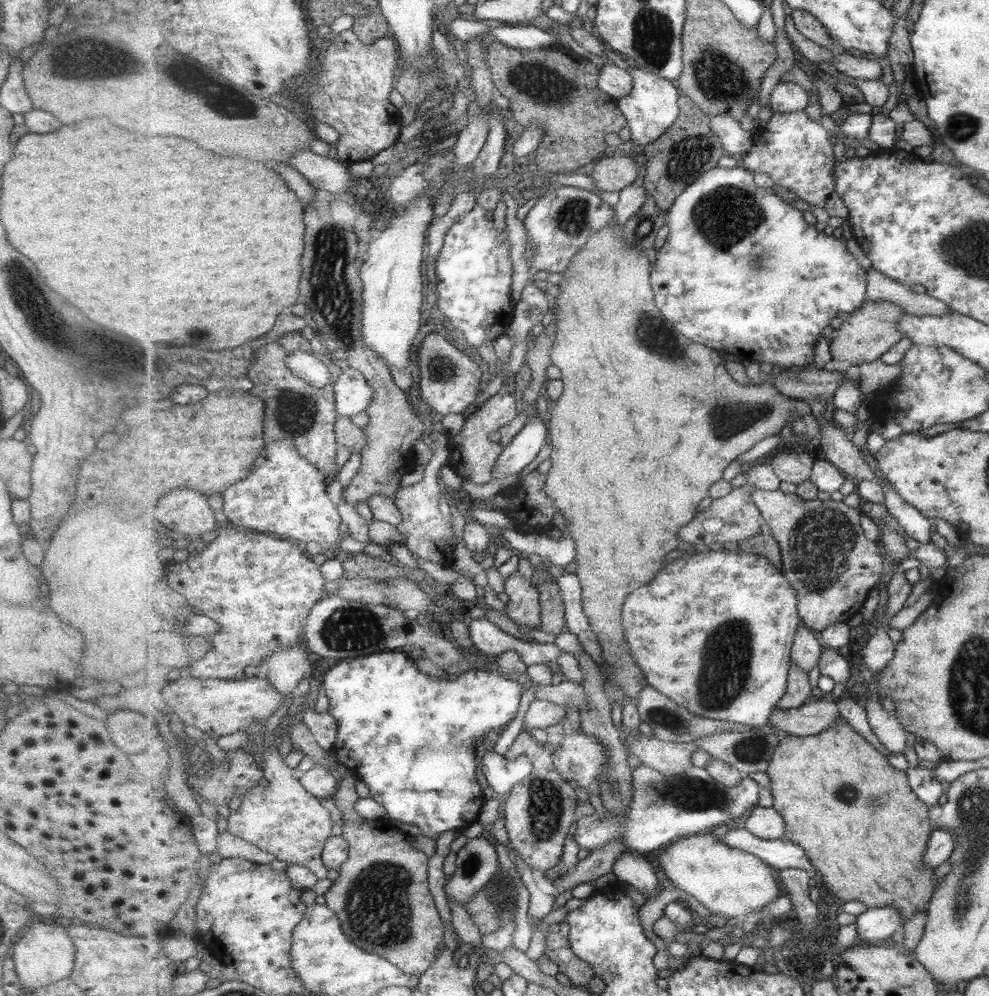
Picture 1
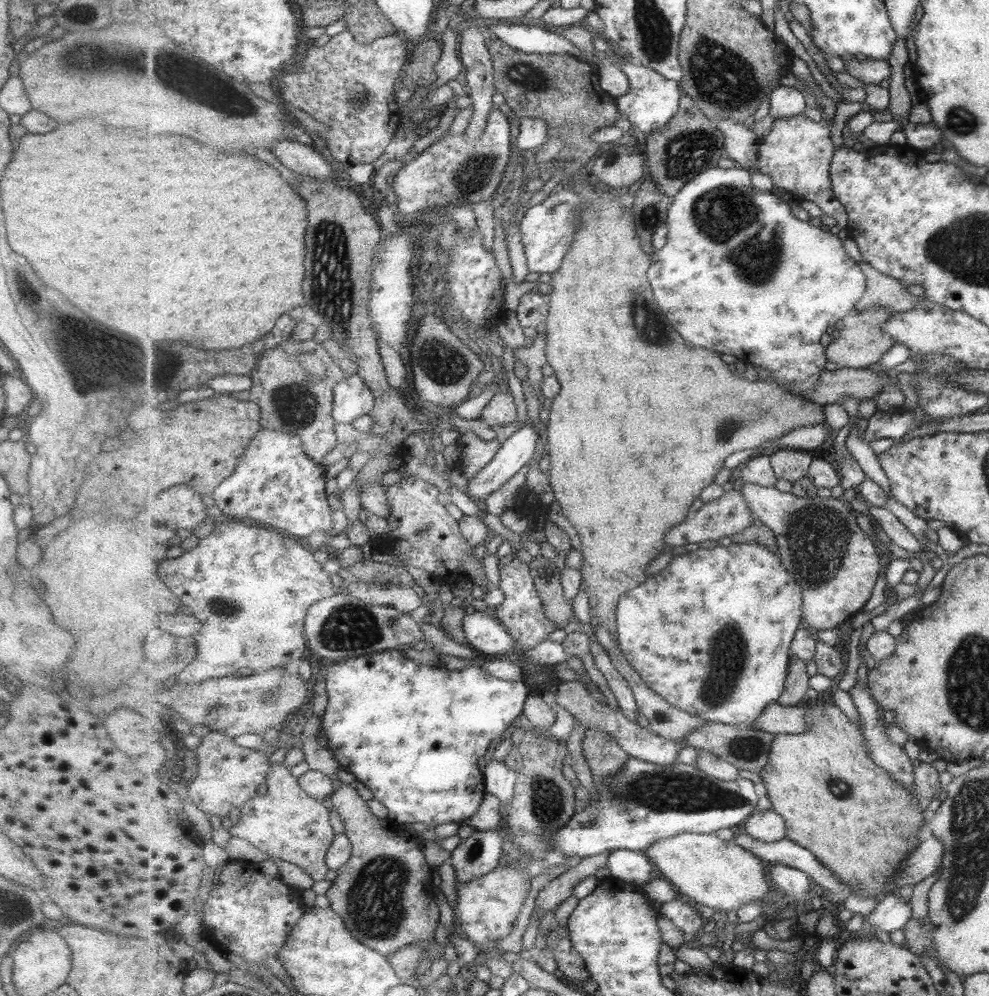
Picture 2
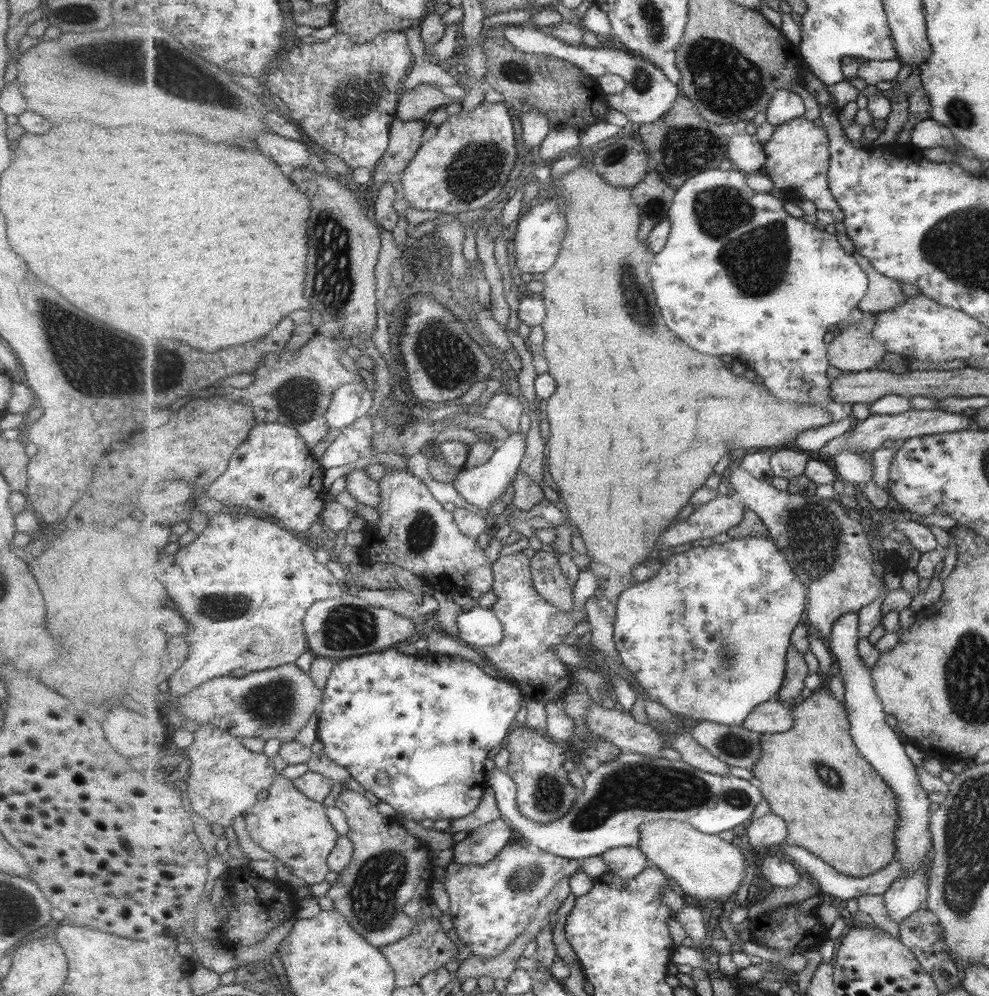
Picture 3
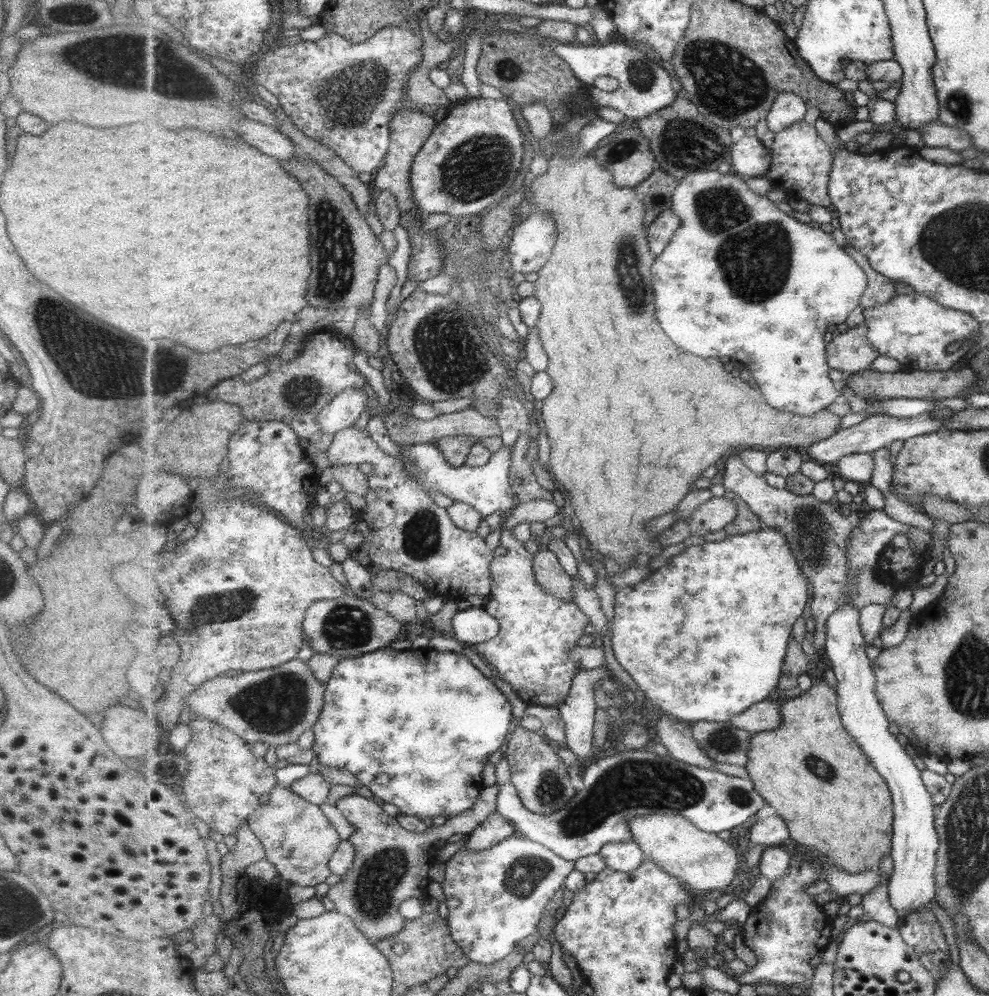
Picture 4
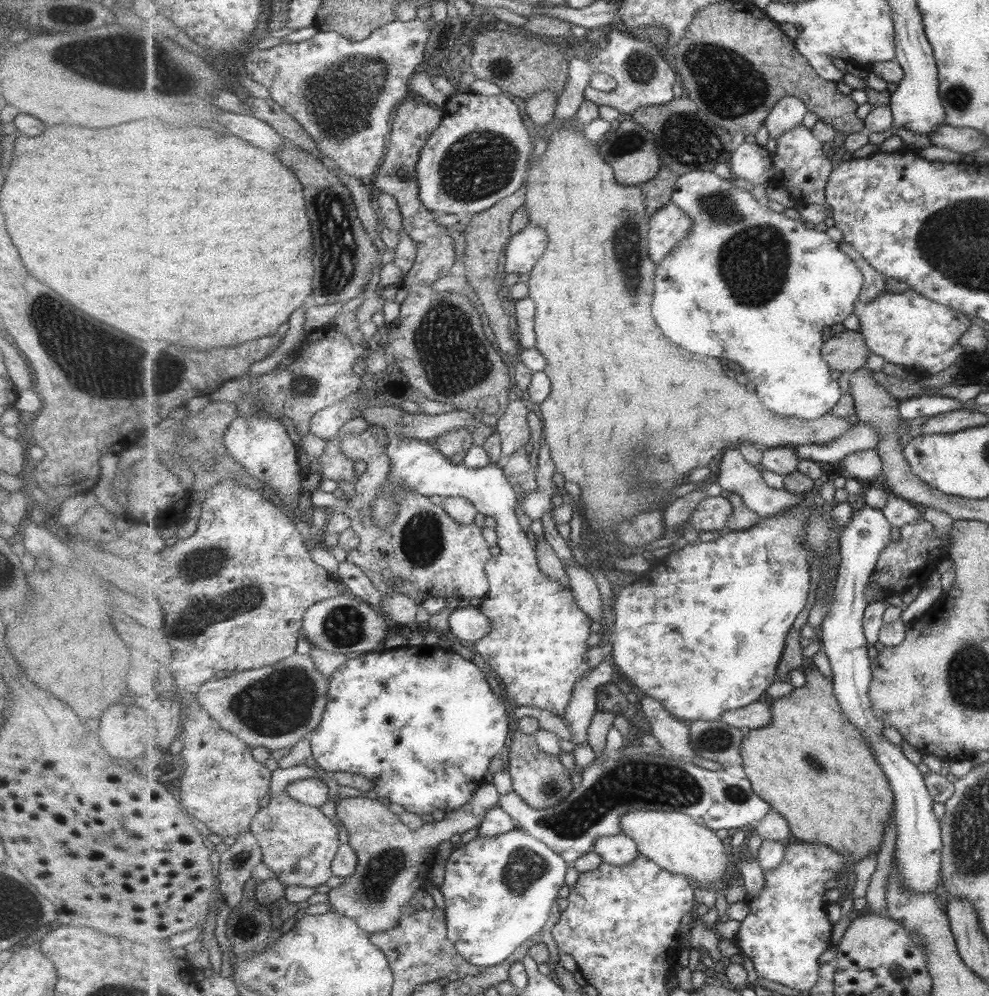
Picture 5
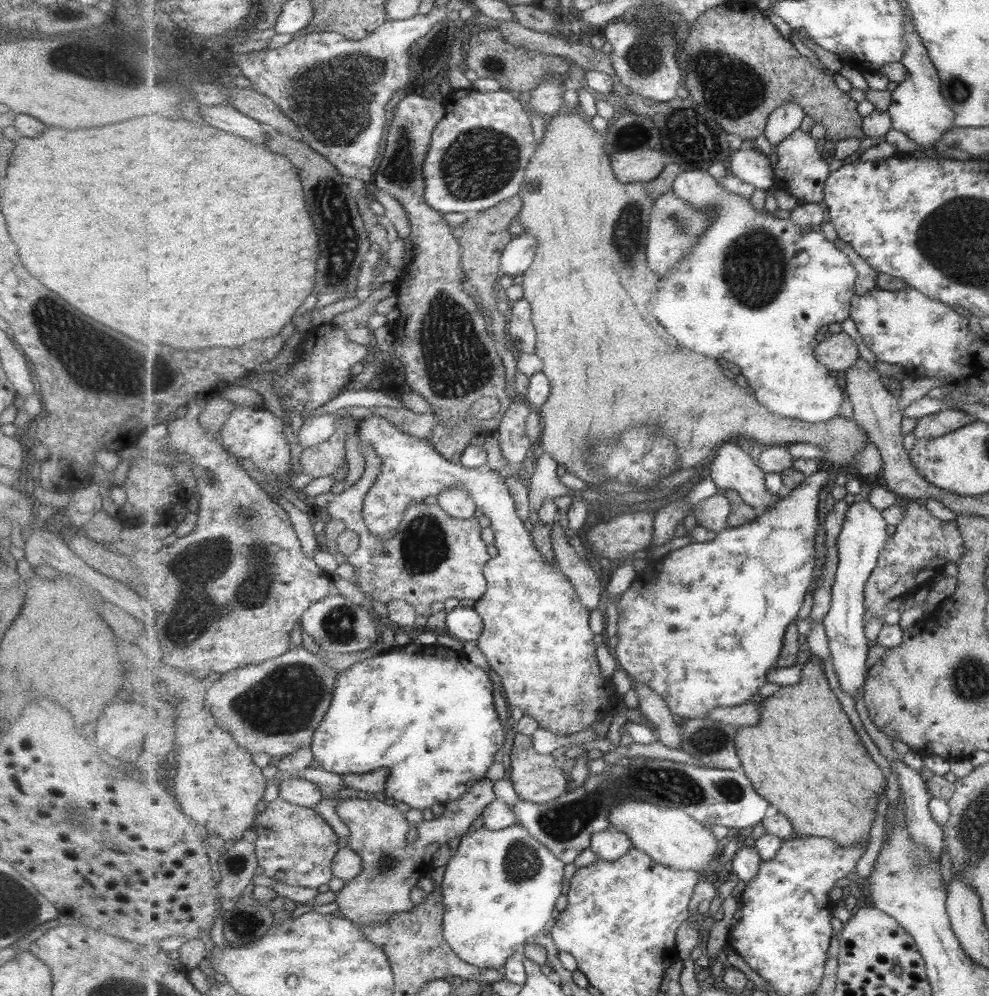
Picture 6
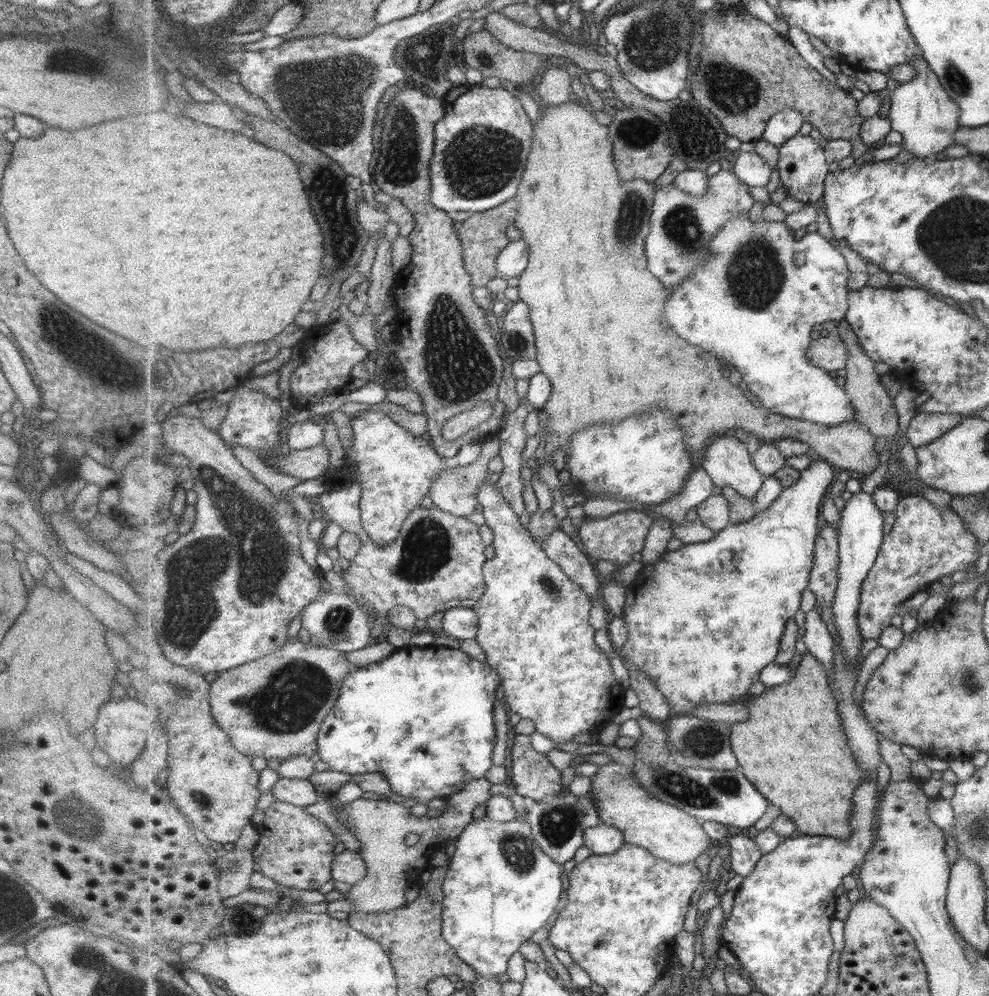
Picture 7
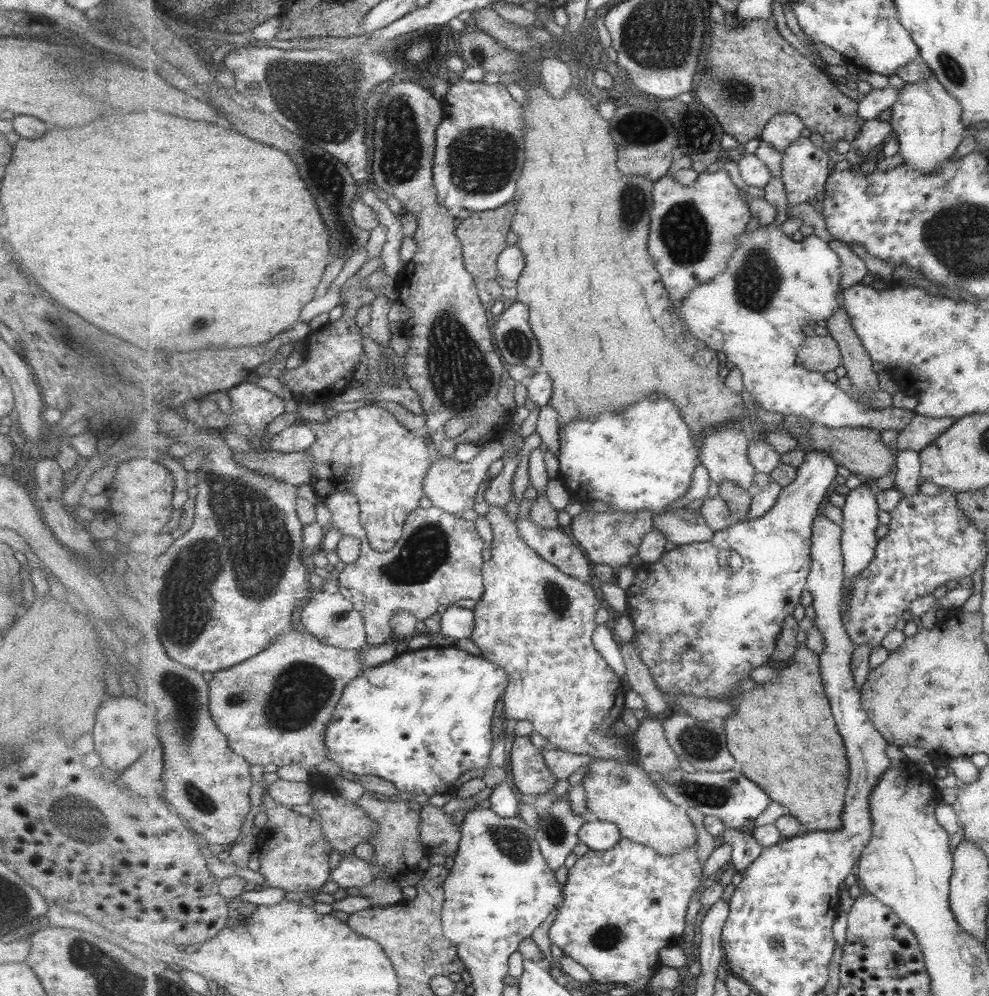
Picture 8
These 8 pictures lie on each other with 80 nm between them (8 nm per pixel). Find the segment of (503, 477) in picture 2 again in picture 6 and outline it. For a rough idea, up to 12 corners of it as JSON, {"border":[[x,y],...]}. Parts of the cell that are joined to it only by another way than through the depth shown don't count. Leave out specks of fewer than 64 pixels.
{"border":[[383,416],[364,502],[376,537],[469,491],[498,554],[473,607],[509,709],[559,736],[614,714],[590,608],[547,560],[498,471]]}

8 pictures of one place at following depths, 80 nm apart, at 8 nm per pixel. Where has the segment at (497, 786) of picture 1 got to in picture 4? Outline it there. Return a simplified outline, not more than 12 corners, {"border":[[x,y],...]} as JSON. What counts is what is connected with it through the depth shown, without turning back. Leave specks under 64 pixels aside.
{"border":[[653,750],[607,752],[536,814],[512,782],[498,814],[575,862],[632,840],[637,816],[737,831],[752,779]]}

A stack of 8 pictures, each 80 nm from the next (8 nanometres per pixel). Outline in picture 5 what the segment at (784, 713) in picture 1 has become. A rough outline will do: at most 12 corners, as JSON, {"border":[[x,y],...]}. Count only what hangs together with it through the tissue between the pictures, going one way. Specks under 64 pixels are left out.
{"border":[[765,698],[729,710],[720,720],[746,731],[771,724]]}

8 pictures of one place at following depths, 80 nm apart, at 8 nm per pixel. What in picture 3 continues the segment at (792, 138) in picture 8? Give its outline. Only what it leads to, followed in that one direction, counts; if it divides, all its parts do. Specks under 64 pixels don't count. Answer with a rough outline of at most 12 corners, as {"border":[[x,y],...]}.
{"border":[[789,88],[765,113],[775,128],[805,117],[805,102]]}

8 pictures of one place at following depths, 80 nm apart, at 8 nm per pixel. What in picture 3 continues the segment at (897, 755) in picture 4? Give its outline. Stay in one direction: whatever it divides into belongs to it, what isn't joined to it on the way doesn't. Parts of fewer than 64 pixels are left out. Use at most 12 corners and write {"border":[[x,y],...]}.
{"border":[[859,614],[829,647],[857,748],[896,792],[902,875],[885,892],[901,924],[924,908],[934,840],[928,792],[859,654]]}

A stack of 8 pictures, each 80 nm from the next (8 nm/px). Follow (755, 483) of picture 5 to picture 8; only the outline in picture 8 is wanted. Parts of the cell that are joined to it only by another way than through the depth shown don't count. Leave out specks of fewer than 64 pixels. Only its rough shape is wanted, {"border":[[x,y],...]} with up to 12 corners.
{"border":[[731,425],[707,432],[700,462],[718,485],[753,490],[757,470],[747,434]]}

